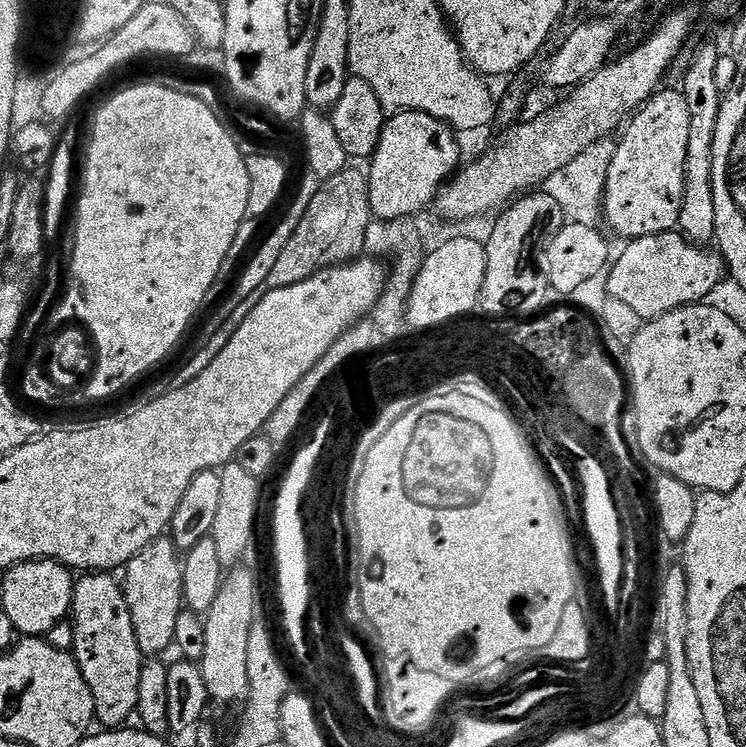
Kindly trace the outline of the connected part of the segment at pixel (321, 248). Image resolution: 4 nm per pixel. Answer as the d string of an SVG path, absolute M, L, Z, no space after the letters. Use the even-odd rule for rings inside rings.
M349 166L334 176L321 183L318 194L311 199L310 206L307 207L306 214L303 215L302 222L298 224L298 229L286 244L286 249L282 250L282 255L277 259L276 276L284 276L288 282L290 278L300 282L312 277L316 272L336 267L338 264L351 263L359 259L366 249L366 230L372 221L372 210L369 206L369 182L367 173L355 166Z

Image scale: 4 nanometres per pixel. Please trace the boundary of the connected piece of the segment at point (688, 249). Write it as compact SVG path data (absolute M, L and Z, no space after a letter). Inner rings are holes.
M679 230L628 240L625 245L607 273L606 292L609 297L626 302L643 322L656 320L675 308L707 301L720 279L726 276L726 265L719 251L692 243Z

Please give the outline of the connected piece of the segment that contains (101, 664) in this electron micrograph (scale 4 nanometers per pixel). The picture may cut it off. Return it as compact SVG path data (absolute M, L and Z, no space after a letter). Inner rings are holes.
M93 572L81 575L76 580L76 593L72 595L72 611L70 619L74 626L76 646L74 655L82 676L86 678L86 686L90 686L90 694L94 694L96 720L105 729L115 730L123 728L129 723L128 719L136 716L138 706L138 682L142 679L142 666L145 655L138 646L138 638L134 634L134 618L130 618L130 606L124 597L121 581L115 580L115 575L108 572Z

